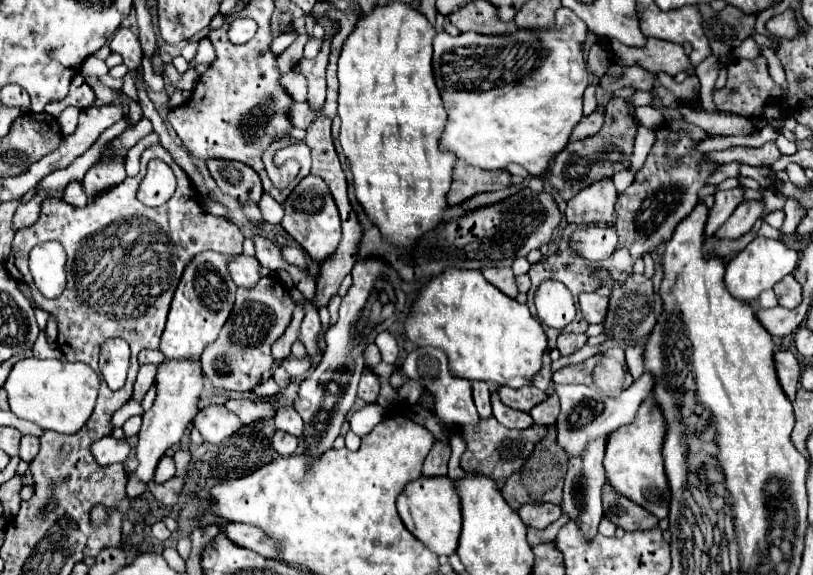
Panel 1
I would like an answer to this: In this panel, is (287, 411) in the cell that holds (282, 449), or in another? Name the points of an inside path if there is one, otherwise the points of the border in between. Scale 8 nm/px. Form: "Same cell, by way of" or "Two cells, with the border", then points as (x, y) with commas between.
Two cells, with the border (277, 429), (283, 430), (284, 432), (288, 432), (288, 434), (293, 434), (294, 436), (300, 438)

